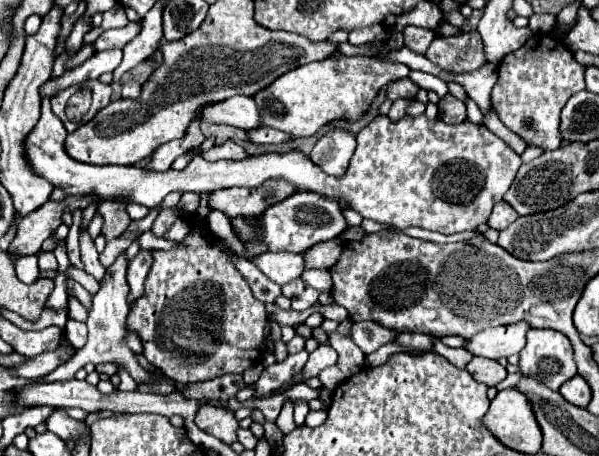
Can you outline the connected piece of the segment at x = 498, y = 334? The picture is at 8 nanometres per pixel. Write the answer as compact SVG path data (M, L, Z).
M527 322L519 324L507 324L507 326L497 326L497 328L487 328L475 336L469 338L469 344L465 346L469 352L475 356L499 360L501 356L511 356L519 354L523 346L527 344L527 330L531 326Z

